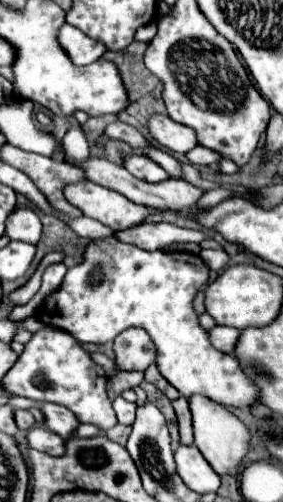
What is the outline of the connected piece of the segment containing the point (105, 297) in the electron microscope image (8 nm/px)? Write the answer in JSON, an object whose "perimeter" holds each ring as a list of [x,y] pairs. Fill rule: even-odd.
{"perimeter":[[[106,237],[104,241],[98,239],[86,245],[84,263],[68,269],[60,289],[46,299],[38,315],[40,319],[44,319],[46,325],[68,331],[80,343],[100,345],[112,341],[118,333],[122,333],[128,327],[142,327],[144,331],[148,331],[158,349],[160,373],[180,391],[180,395],[190,397],[194,393],[200,393],[220,405],[248,407],[258,397],[256,385],[242,373],[234,355],[220,353],[210,345],[208,333],[198,325],[198,315],[192,309],[192,299],[196,297],[198,289],[204,283],[208,283],[208,273],[210,269],[204,265],[204,261],[198,255],[192,255],[192,261],[174,261],[172,253],[144,251],[136,245],[122,243],[116,237]],[[94,267],[102,269],[102,283],[98,287],[88,287],[88,277]]]}

